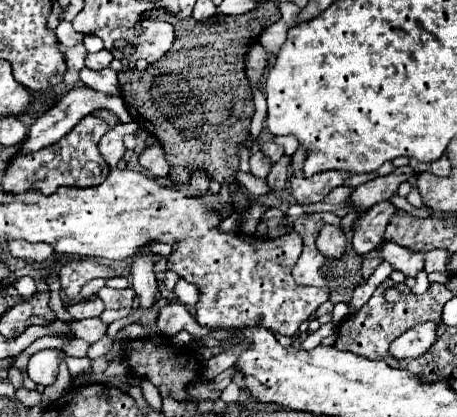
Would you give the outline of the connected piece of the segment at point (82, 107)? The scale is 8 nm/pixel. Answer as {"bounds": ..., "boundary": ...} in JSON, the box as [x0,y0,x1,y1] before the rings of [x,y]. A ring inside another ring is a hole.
{"bounds":[20,87,132,153],"boundary":[[[74,87],[72,91],[68,91],[68,93],[60,99],[60,103],[58,103],[56,107],[52,107],[48,113],[44,113],[42,117],[36,119],[36,123],[30,127],[30,135],[24,139],[24,143],[22,143],[22,147],[20,147],[20,153],[40,151],[40,149],[48,147],[48,145],[56,143],[56,141],[58,141],[60,137],[64,137],[82,117],[90,115],[90,113],[96,111],[96,109],[110,109],[110,111],[114,111],[114,113],[120,117],[122,123],[132,121],[132,119],[130,119],[130,113],[128,113],[128,109],[126,109],[126,105],[124,105],[124,101],[122,101],[120,97],[102,95],[102,93],[98,93],[98,91],[90,89],[90,87]]]}

